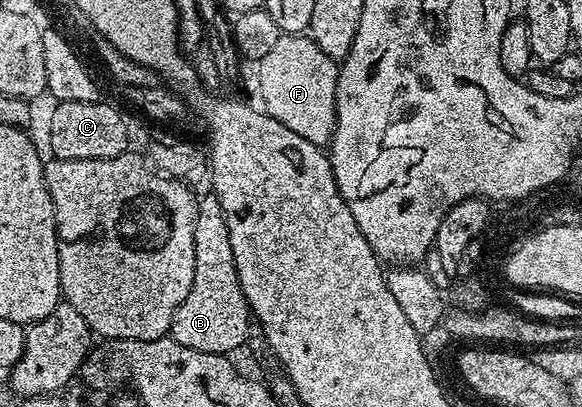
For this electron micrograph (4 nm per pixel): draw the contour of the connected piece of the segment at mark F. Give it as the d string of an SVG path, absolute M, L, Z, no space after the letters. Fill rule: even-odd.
M279 34L276 46L264 53L264 57L258 60L260 63L260 98L262 97L264 110L280 125L292 129L292 133L300 133L304 141L317 143L319 145L329 144L334 136L334 122L338 114L336 113L336 89L338 88L339 64L324 53L320 45L314 43L309 34L283 35Z

